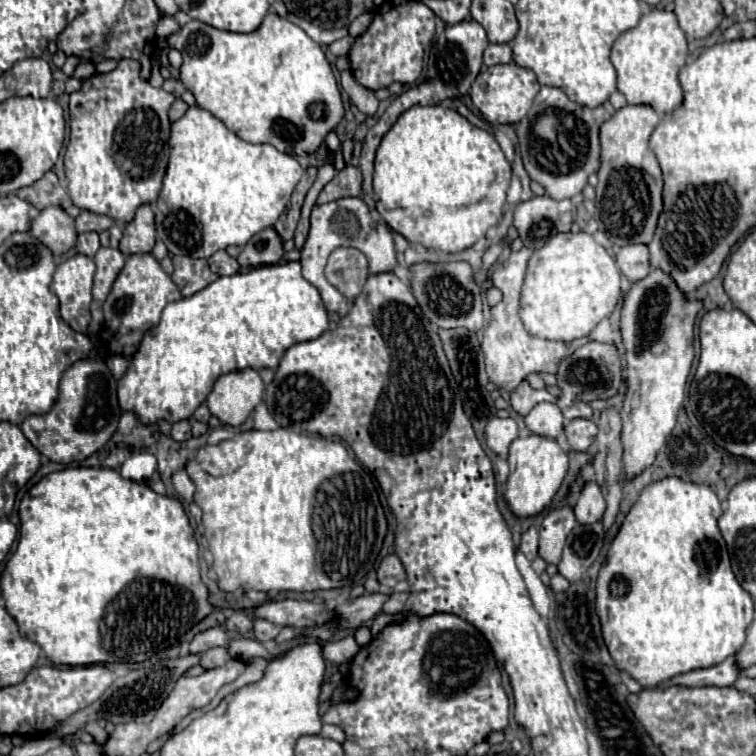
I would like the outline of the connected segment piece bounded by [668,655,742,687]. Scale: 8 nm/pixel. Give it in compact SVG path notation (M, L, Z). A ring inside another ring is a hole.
M730 655L726 661L706 667L706 669L694 669L682 675L676 675L668 681L668 685L688 685L688 687L700 687L700 685L716 685L716 687L728 687L734 685L734 681L742 677L742 669L738 667L736 655Z

